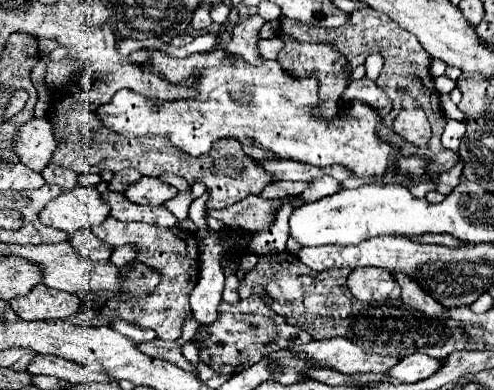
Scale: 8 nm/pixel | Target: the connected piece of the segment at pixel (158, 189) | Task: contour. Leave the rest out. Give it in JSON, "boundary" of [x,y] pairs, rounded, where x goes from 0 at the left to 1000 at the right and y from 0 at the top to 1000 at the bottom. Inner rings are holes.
{"boundary":[[[289,449],[277,469],[265,469],[253,490],[253,505],[281,526],[326,526],[330,515],[358,500],[358,485],[350,474],[330,469],[318,454]]]}

